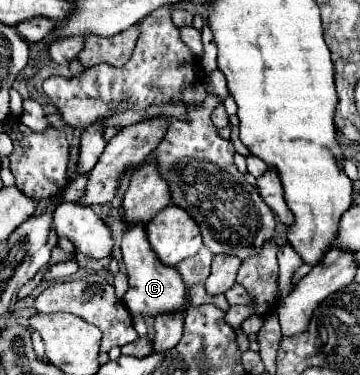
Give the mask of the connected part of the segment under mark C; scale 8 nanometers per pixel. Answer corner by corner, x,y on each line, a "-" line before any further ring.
131,225
125,231
121,241
121,253
129,277
129,289
123,297
123,303
127,305
129,313
159,315
185,311
185,283
181,275
175,271
175,267
165,267
161,261
157,261
157,255
153,255
153,247
149,247
149,241
145,239
143,225

